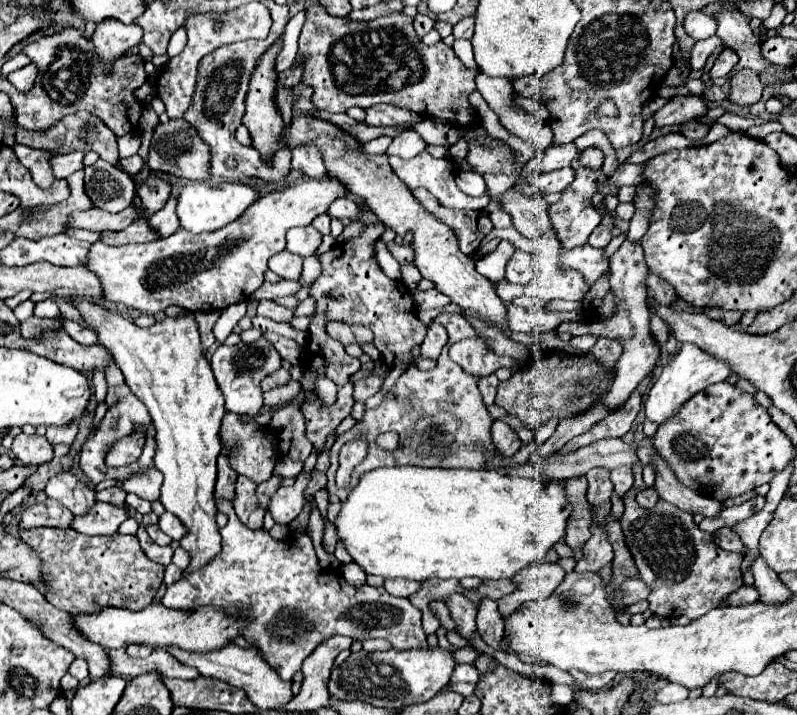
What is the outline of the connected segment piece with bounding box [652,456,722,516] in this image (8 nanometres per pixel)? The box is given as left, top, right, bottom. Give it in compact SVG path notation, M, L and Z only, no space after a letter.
M654 456L652 462L656 464L656 492L662 500L678 506L678 508L684 508L692 514L702 514L702 516L716 516L722 512L722 504L718 500L712 500L712 498L706 498L706 496L700 496L698 492L694 492L692 488L686 488L684 484L680 484L672 472L672 468L660 458L660 456Z

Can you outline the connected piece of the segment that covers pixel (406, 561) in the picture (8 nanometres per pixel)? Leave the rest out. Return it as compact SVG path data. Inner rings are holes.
M392 466L392 468L374 468L372 472L364 472L358 480L358 484L352 488L348 498L342 502L342 508L334 520L338 542L344 544L346 552L352 556L352 560L366 572L382 578L406 578L406 580L428 580L428 578L464 578L464 576L476 576L480 580L500 580L510 578L524 566L536 562L542 558L560 538L566 534L566 520L570 516L572 508L564 496L564 486L552 484L552 482L536 482L528 478L510 478L506 474L494 472L494 470L444 470L444 468L416 468L416 466Z

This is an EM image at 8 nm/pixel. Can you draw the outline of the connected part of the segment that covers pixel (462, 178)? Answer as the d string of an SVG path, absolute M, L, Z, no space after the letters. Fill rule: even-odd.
M458 172L456 174L456 184L462 192L466 192L470 196L482 196L482 194L488 192L484 178L476 172Z

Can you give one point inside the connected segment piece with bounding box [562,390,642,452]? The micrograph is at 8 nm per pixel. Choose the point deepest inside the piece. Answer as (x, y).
(618, 423)

